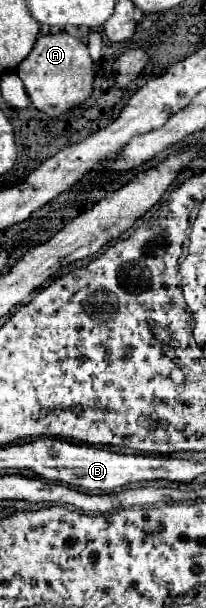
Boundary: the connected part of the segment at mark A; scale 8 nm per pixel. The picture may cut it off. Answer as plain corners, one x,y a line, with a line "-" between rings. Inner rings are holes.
64,30
40,34
32,52
18,64
16,74
24,82
24,88
32,104
52,118
64,114
74,106
80,106
90,96
92,80
94,80
88,46

